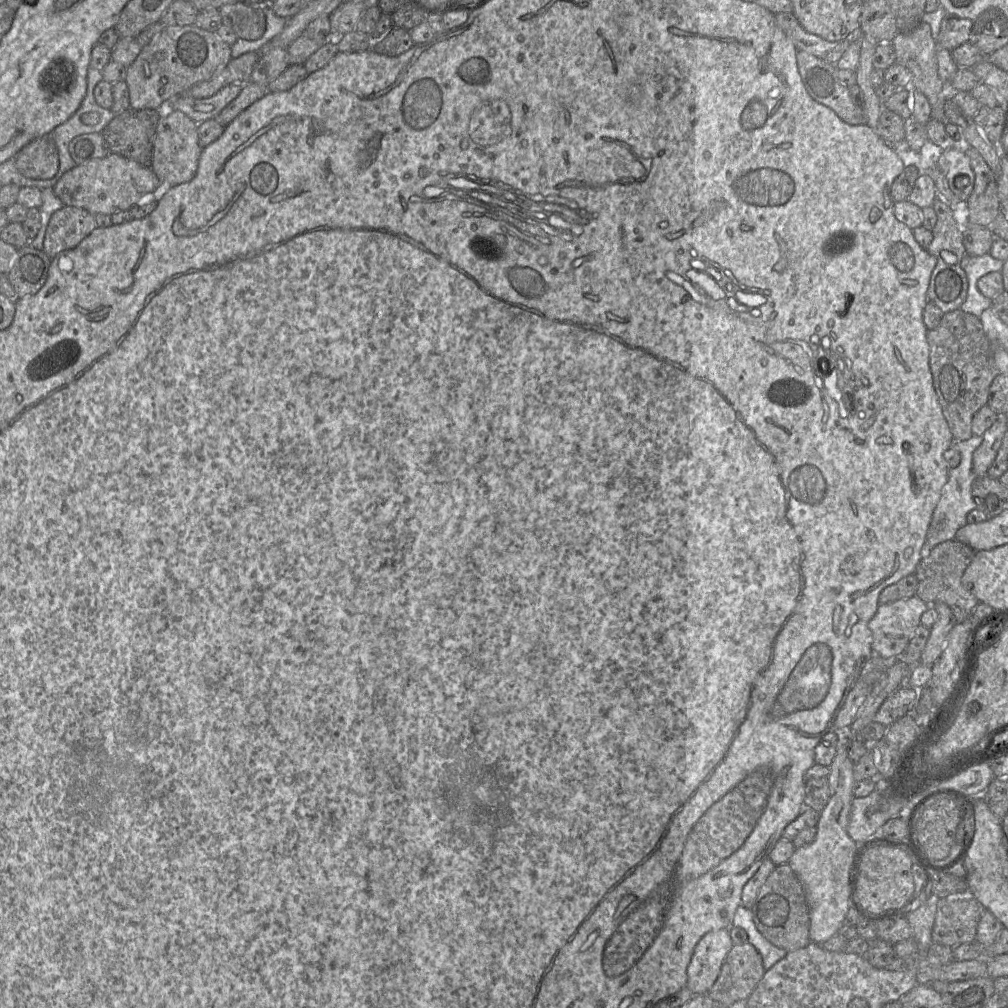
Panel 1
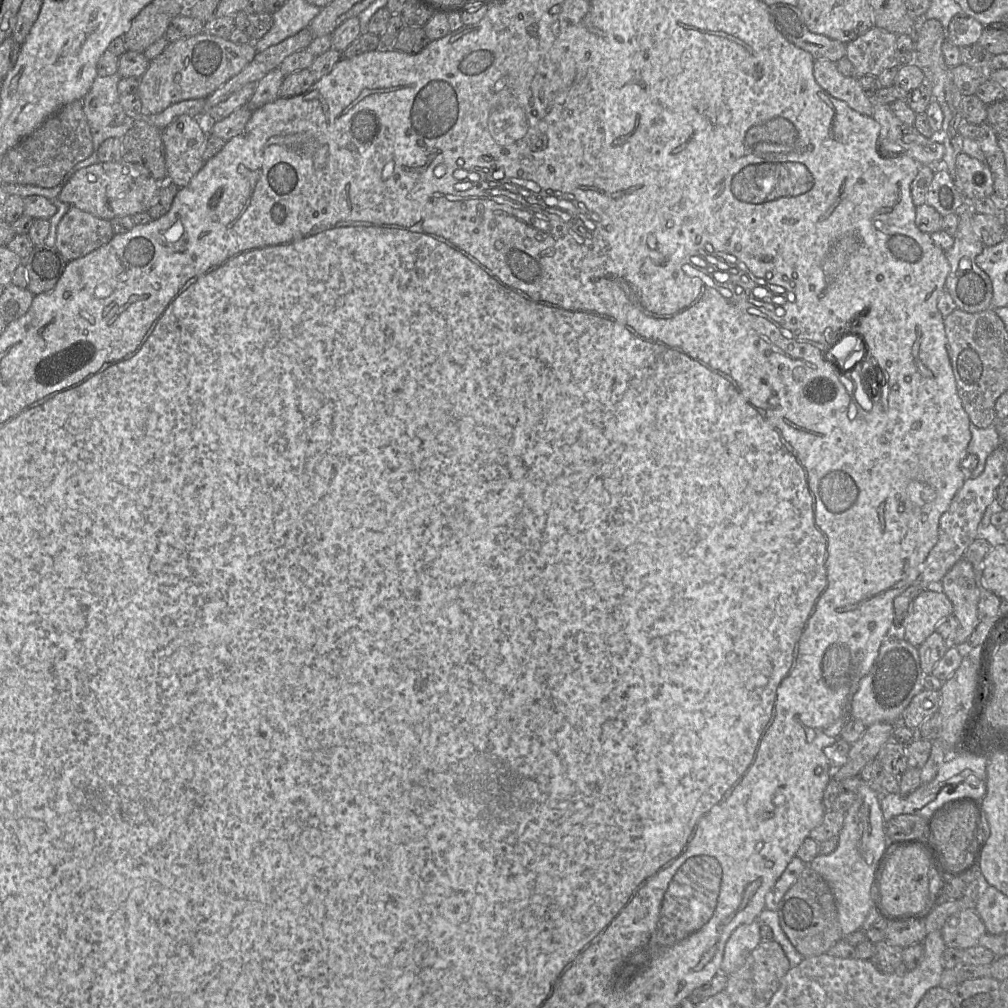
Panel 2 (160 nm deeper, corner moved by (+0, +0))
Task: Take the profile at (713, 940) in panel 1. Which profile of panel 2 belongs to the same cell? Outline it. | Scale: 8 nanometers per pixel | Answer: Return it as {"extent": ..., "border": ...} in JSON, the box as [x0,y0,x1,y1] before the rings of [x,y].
{"extent":[720,921,761,975],"border":[[[759,921],[738,926],[730,935],[724,949],[720,973],[730,975],[738,970],[761,942]]]}

